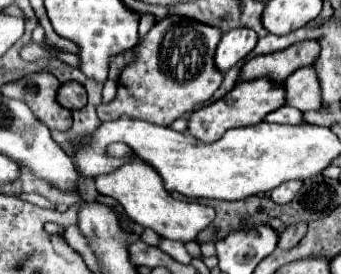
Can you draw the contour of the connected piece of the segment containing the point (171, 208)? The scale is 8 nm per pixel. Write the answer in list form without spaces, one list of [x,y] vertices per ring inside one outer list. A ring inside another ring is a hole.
[[[129,159],[129,163],[123,163],[121,167],[117,167],[117,171],[111,171],[109,175],[99,175],[95,179],[95,185],[101,195],[115,197],[133,221],[137,221],[141,227],[153,229],[167,239],[177,239],[183,243],[195,239],[197,231],[205,229],[215,219],[215,211],[209,205],[173,199],[165,191],[165,183],[161,183],[157,171],[153,171],[153,167],[149,167],[147,163],[141,163],[141,159]]]

